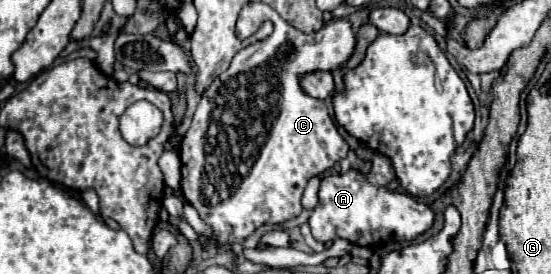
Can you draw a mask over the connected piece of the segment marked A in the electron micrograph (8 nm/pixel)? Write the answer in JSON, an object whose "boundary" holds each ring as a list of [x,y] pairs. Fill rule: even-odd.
{"boundary":[[[374,153],[372,168],[368,174],[350,168],[344,174],[332,174],[322,178],[318,192],[318,206],[310,214],[312,236],[318,242],[334,238],[346,238],[358,246],[380,246],[392,240],[410,240],[426,232],[432,226],[434,212],[418,202],[414,196],[398,190],[390,190],[386,184],[396,180],[392,160],[384,154]]]}

